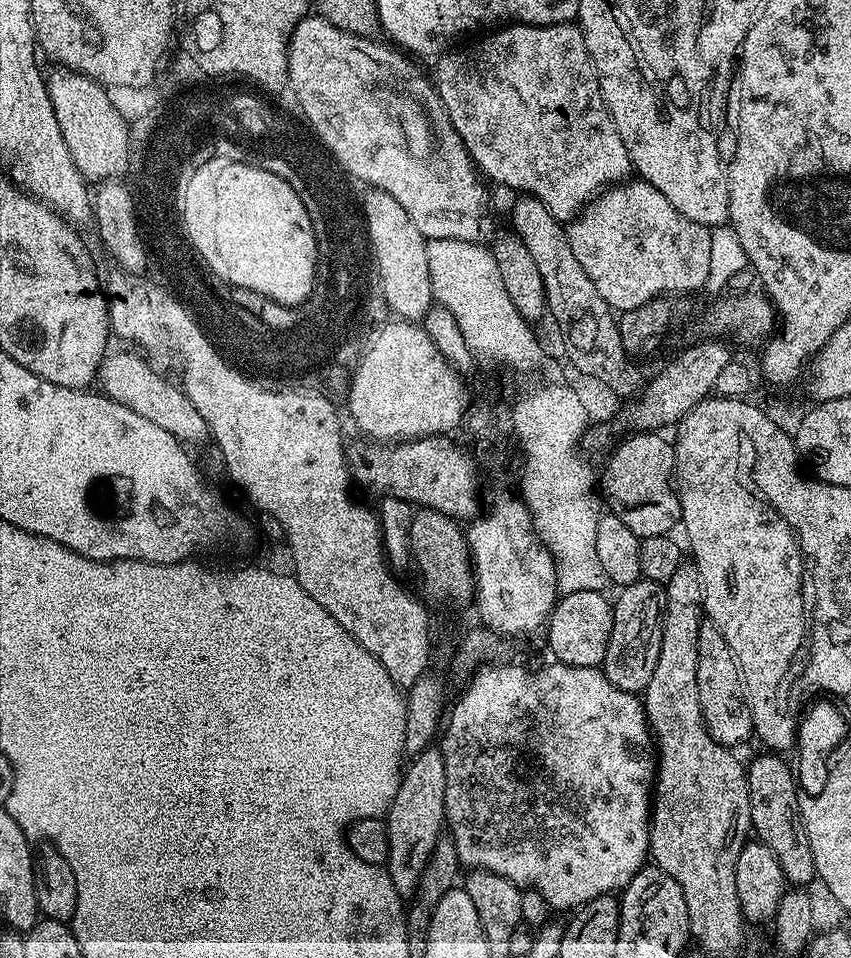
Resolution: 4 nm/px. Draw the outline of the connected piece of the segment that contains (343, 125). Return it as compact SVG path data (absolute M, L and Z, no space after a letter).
M309 14L300 20L288 41L288 84L296 95L299 111L308 111L308 116L316 120L316 128L343 161L345 173L349 177L357 176L365 180L372 184L368 186L394 198L394 202L410 214L410 222L418 226L425 238L487 241L492 220L484 209L481 177L458 130L454 130L450 122L448 111L436 93L435 83L425 73L425 77L420 73L415 59L378 41L344 32L319 14Z

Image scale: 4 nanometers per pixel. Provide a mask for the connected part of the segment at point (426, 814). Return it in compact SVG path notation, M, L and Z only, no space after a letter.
M429 746L407 761L398 794L394 794L394 802L386 813L390 838L386 871L401 898L411 898L416 893L418 882L422 882L422 870L426 870L426 862L430 862L430 854L446 828L445 810L446 762L439 747Z

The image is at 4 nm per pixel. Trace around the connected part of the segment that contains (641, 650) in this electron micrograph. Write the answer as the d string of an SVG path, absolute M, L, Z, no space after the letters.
M641 578L633 584L623 585L619 592L620 597L612 604L612 633L606 646L602 671L606 678L610 678L610 682L614 682L614 686L618 686L618 690L640 694L647 688L650 678L654 678L654 666L658 662L664 585Z

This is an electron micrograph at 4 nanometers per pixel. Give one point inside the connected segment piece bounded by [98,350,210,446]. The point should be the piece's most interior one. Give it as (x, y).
(127, 379)

